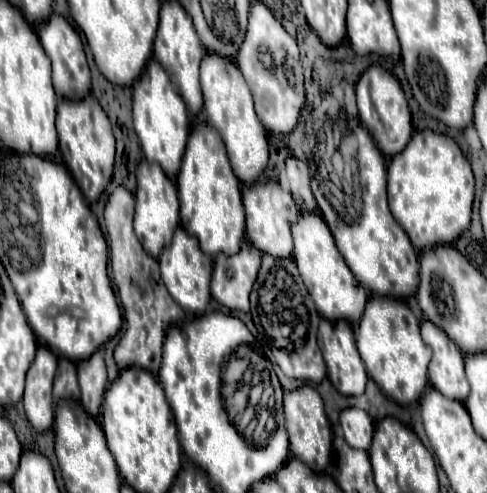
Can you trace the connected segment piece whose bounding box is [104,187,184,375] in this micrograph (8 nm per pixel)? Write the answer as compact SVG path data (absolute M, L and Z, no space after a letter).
M118 187L108 197L106 211L104 211L104 223L106 223L108 247L110 247L110 267L128 321L126 333L118 343L114 357L130 359L126 363L120 363L120 369L142 367L152 375L156 375L160 369L164 335L172 325L184 319L184 313L182 309L178 309L178 305L174 305L174 301L170 301L170 293L166 293L166 287L162 285L162 277L158 273L158 261L142 249L140 241L134 235L132 219L134 219L134 195L124 187Z

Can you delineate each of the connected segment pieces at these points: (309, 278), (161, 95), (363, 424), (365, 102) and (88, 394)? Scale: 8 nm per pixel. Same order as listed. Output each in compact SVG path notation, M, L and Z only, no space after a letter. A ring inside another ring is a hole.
M302 215L292 225L292 237L294 237L294 261L298 265L300 277L316 303L318 313L330 321L348 321L358 323L362 317L362 311L368 303L368 291L356 281L356 277L350 273L344 257L338 253L338 247L334 245L334 237L326 225L326 221L318 215Z
M154 59L146 67L146 73L142 73L142 77L134 83L132 117L134 117L134 131L144 159L148 163L160 165L170 179L176 179L182 153L186 149L190 121L188 121L186 105L182 105L182 97L178 97L176 89L170 85L170 79L166 77L166 71Z
M344 409L340 413L340 425L344 431L344 439L354 449L370 449L372 435L374 435L374 423L370 421L368 413L362 409Z
M372 65L368 67L362 77L356 83L356 103L358 103L358 119L360 125L374 137L378 149L382 151L384 157L394 157L394 153L400 153L406 143L410 141L412 135L412 117L408 109L406 95L396 81L386 69Z
M100 353L78 363L78 385L80 385L80 403L88 415L94 419L100 415L102 397L106 391L106 365Z

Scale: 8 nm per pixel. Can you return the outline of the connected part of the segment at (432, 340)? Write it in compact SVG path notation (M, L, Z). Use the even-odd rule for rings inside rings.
M424 321L420 329L424 343L432 349L432 361L428 365L430 385L444 397L464 403L470 393L470 385L464 375L464 355L434 323Z

